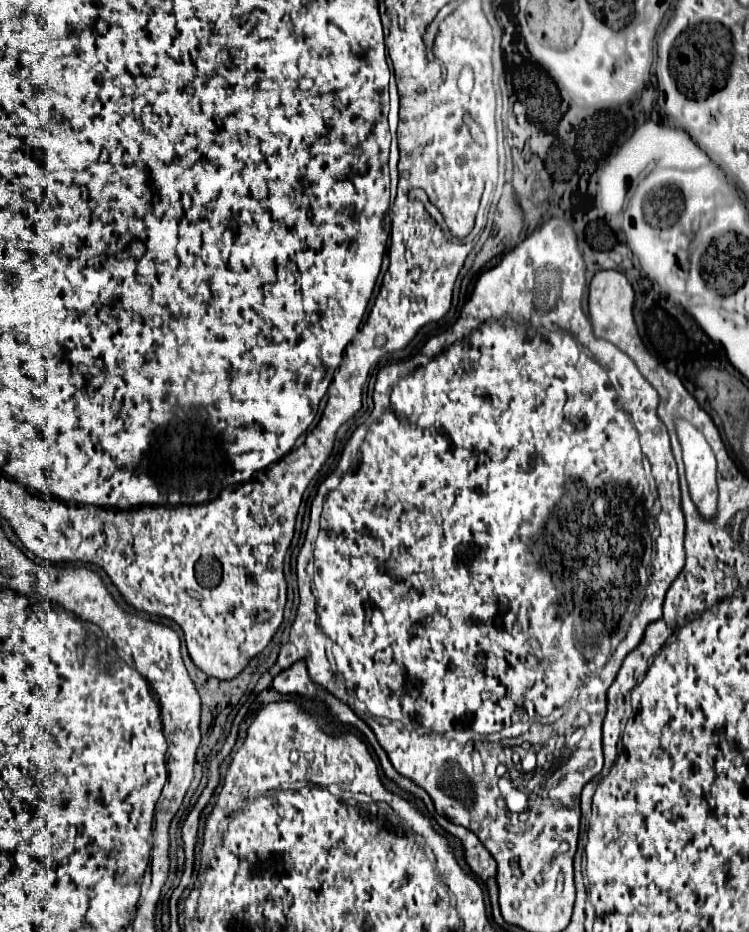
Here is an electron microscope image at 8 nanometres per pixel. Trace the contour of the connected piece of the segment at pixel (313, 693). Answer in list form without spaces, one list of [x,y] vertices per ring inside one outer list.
[[[300,660],[296,664],[292,664],[290,668],[286,668],[284,672],[280,672],[274,682],[272,682],[272,688],[280,694],[298,694],[298,696],[304,696],[304,698],[314,698],[316,702],[326,702],[326,696],[324,696],[324,690],[318,688],[310,676],[308,676],[308,670],[306,670],[306,664]]]

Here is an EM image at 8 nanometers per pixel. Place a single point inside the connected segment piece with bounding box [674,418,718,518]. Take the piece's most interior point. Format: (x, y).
(700, 461)

